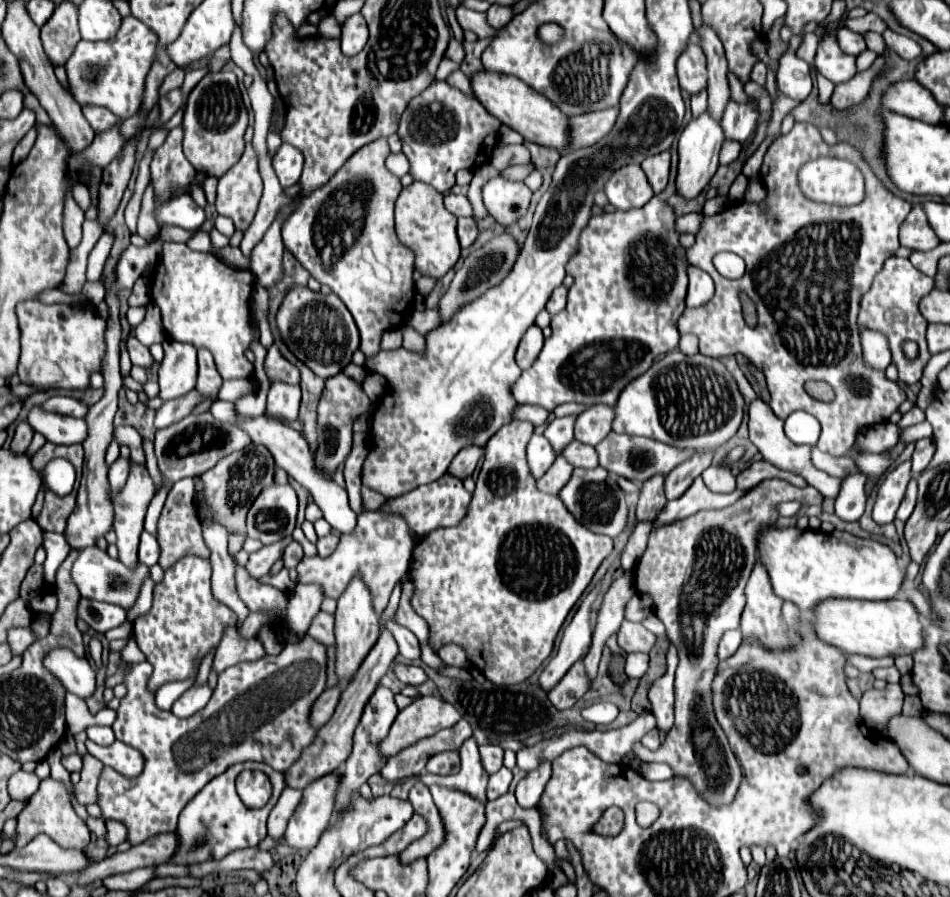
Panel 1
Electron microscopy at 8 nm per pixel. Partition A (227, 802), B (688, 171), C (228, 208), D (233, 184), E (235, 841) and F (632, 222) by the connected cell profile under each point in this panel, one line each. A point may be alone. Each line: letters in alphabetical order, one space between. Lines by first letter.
A E
B
C D
F

